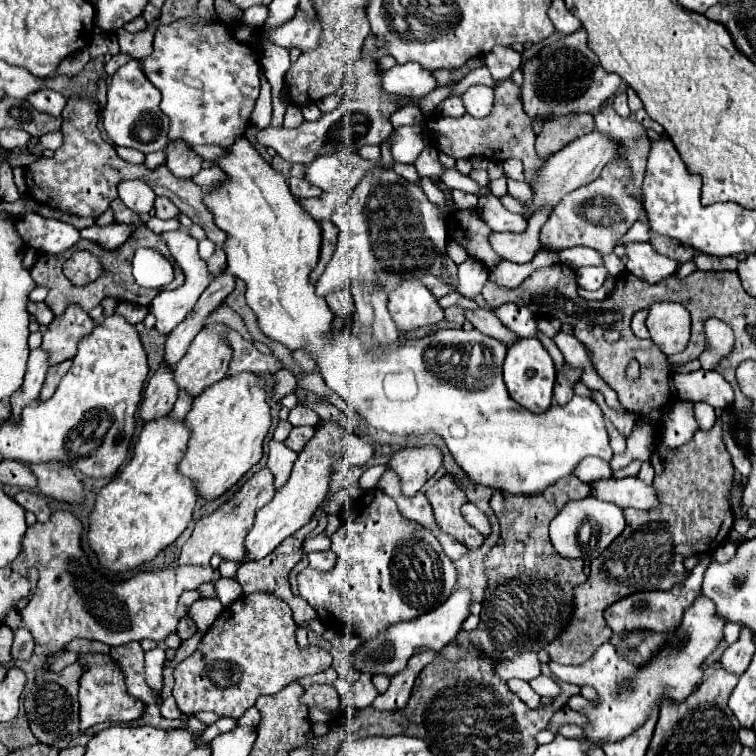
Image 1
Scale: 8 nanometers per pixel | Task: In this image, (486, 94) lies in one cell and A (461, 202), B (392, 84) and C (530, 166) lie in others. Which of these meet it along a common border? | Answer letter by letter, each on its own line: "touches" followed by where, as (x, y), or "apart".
A: apart
B: apart
C: touches (489, 112)

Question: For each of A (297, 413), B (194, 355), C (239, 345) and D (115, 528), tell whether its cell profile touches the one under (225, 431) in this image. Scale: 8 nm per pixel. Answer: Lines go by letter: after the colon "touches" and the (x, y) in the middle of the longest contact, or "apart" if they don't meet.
A: apart
B: touches (209, 386)
C: touches (245, 372)
D: touches (181, 459)

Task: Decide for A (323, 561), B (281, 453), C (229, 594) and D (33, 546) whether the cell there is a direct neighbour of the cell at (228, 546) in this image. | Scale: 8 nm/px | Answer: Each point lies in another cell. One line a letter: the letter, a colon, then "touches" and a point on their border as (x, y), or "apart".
A: apart
B: touches (272, 477)
C: apart
D: touches (193, 564)

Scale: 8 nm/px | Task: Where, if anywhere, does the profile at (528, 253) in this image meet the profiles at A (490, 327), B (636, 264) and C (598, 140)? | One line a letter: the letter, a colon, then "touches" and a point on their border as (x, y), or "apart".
A: apart
B: apart
C: touches (538, 211)

